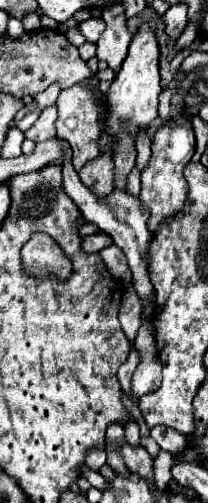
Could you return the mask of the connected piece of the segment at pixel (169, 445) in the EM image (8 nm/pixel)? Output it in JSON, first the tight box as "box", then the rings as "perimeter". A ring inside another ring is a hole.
{"box":[149,427,189,455],"perimeter":[[[153,427],[151,433],[149,433],[163,451],[171,451],[175,455],[183,453],[183,447],[189,443],[189,439],[185,435],[179,435],[175,429],[169,429],[169,427]]]}

